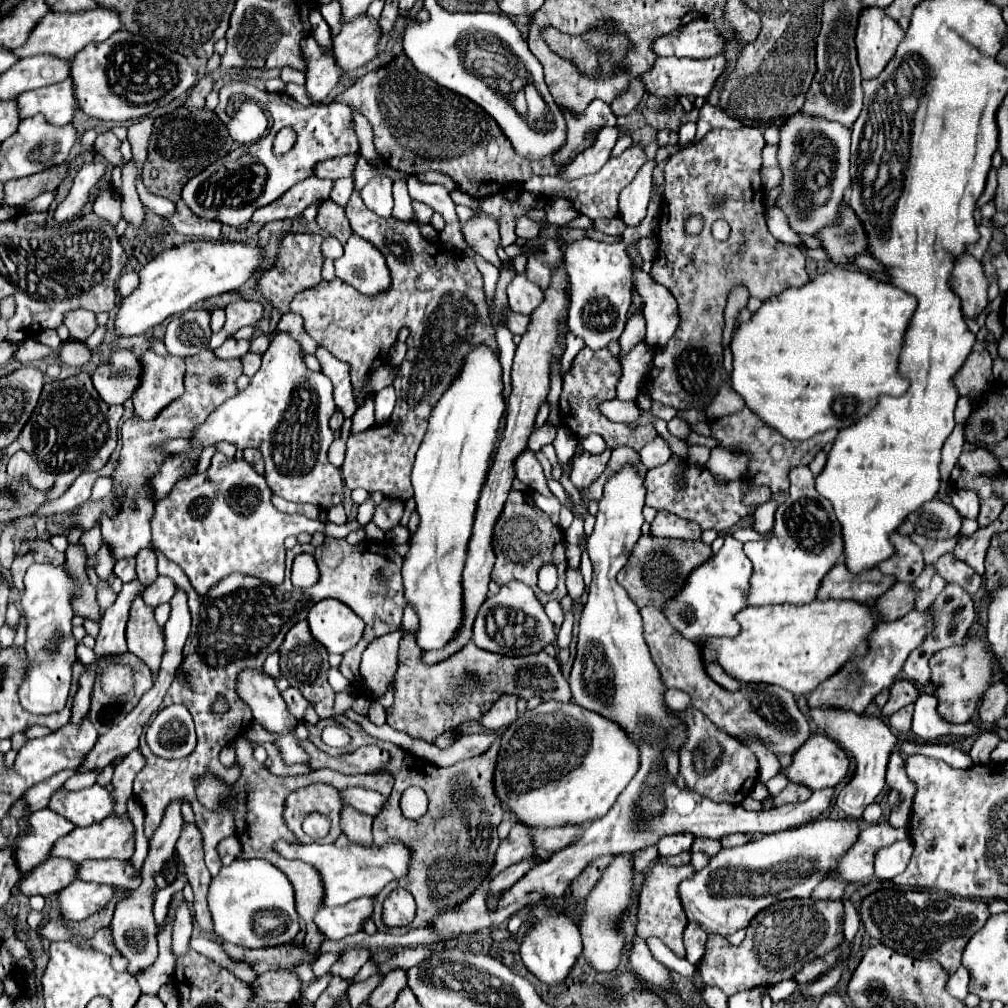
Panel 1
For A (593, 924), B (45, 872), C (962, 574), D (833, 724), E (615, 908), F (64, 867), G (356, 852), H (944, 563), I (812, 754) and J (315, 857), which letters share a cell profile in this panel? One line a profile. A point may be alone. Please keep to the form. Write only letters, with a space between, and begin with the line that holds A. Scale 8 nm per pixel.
A E
B F
C H
D
G J
I

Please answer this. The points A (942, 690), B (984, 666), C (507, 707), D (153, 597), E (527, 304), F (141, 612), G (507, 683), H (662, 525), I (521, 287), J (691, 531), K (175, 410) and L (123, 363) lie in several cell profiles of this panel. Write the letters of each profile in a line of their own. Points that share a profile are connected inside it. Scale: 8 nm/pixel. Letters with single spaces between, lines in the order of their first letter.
A B
C
D
E I
F
G
H J
K
L

